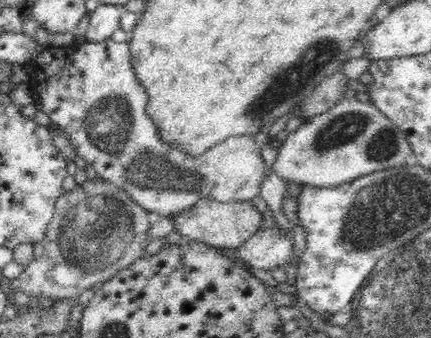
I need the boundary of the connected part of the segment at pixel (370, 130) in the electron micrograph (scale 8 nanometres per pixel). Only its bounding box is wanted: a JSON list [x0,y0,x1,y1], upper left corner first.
[272,96,413,188]

